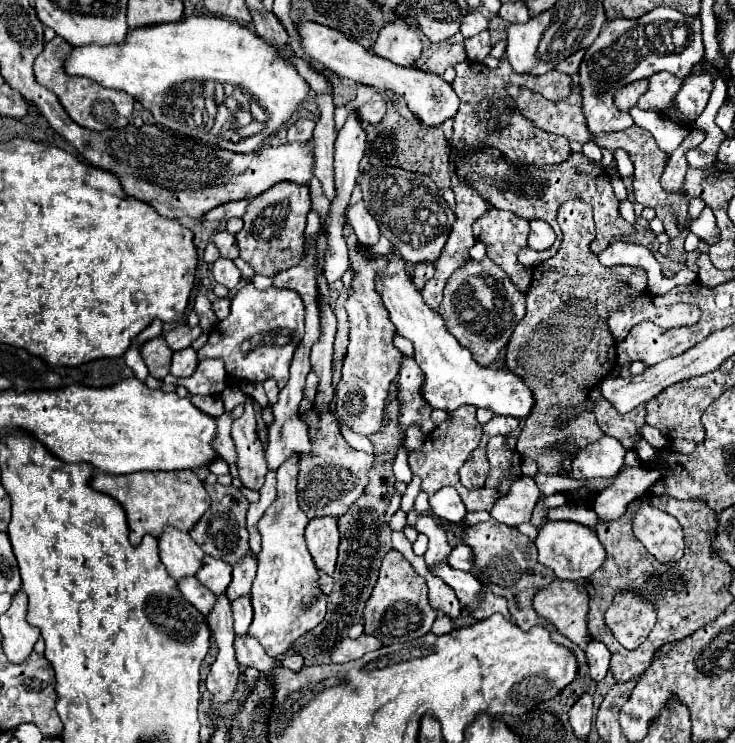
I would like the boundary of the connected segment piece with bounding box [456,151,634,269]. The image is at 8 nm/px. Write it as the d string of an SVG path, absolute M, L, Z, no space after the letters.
M480 151L472 159L462 159L456 153L456 175L460 179L464 179L470 187L476 187L476 191L480 191L480 195L484 195L484 199L488 199L488 203L492 207L508 209L526 221L542 219L542 221L550 223L550 227L556 231L556 241L550 249L534 251L527 246L518 253L518 261L528 269L532 269L534 263L542 263L542 261L550 259L552 255L556 255L562 242L562 233L556 223L556 211L568 199L580 199L580 201L592 205L592 209L594 209L594 223L596 223L596 237L592 243L594 253L604 251L604 247L608 247L608 243L614 237L620 237L620 235L628 237L634 233L634 227L628 221L624 221L618 213L618 199L614 197L606 171L580 153L572 153L566 159L566 163L560 163L554 167L540 167L540 169L524 167L524 165L512 167L506 159L500 159L500 155L492 155L488 151Z

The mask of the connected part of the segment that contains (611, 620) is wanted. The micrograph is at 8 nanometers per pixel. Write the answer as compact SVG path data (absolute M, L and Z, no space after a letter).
M618 591L606 611L606 625L617 641L628 650L634 650L648 637L656 620L653 603L638 591Z

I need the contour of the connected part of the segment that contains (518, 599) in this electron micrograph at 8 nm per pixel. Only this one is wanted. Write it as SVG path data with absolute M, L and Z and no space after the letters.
M488 519L486 523L478 523L478 525L464 525L464 523L450 523L448 525L448 533L452 533L460 543L468 545L472 549L474 555L474 567L472 567L472 575L476 575L476 579L480 579L480 583L484 587L488 587L494 595L502 595L508 599L508 609L512 615L512 621L522 627L524 631L528 631L532 625L542 623L544 627L550 627L552 639L556 639L558 643L566 645L578 659L578 665L586 665L586 657L584 651L580 647L576 647L572 641L564 639L556 627L552 627L552 623L548 623L546 619L540 619L540 615L536 615L536 611L532 611L532 595L536 595L536 591L540 587L546 587L548 583L552 583L552 579L556 579L552 575L552 571L548 571L544 565L540 565L536 561L538 551L532 539L528 539L526 535L518 533L518 529L508 527L504 523L498 523L494 519Z

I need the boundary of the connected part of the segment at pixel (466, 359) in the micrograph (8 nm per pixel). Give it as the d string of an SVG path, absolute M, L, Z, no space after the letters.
M390 253L386 259L386 267L378 271L374 279L376 291L384 301L396 333L410 339L414 345L414 361L426 375L426 385L422 389L424 399L434 409L442 409L446 413L452 413L456 411L456 407L462 405L474 405L488 407L500 415L526 419L534 407L534 395L530 387L508 369L490 369L474 363L472 353L460 347L460 343L456 343L456 339L446 331L438 311L424 303L422 293L416 289L416 285L412 283L412 275L406 269L406 261L396 253Z

